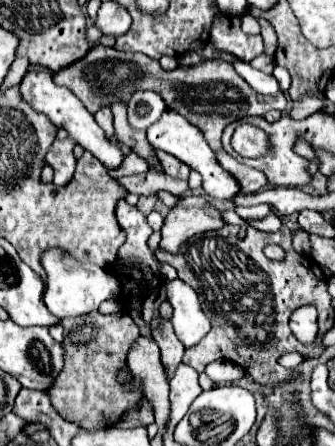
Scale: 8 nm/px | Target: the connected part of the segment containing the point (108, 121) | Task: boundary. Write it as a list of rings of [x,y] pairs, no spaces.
[[[102,107],[94,117],[96,117],[98,125],[104,129],[106,137],[112,139],[112,135],[114,135],[114,125],[112,125],[112,111],[110,111],[110,107]]]

